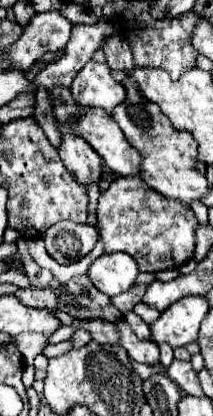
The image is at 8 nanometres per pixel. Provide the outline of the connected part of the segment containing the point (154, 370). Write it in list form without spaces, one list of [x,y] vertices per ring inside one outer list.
[[[130,359],[130,361],[135,373],[138,374],[143,380],[148,379],[151,375],[153,376],[155,374],[162,373],[164,370],[161,364],[150,366],[147,364],[142,365],[132,359]]]

